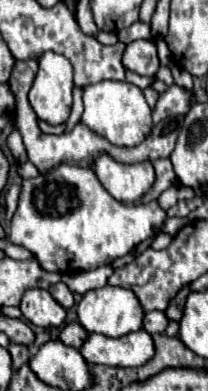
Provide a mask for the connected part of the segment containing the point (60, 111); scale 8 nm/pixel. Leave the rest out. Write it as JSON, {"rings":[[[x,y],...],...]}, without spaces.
{"rings":[[[44,52],[38,62],[40,68],[28,94],[30,106],[40,120],[62,124],[68,120],[72,108],[72,64],[56,52]]]}

